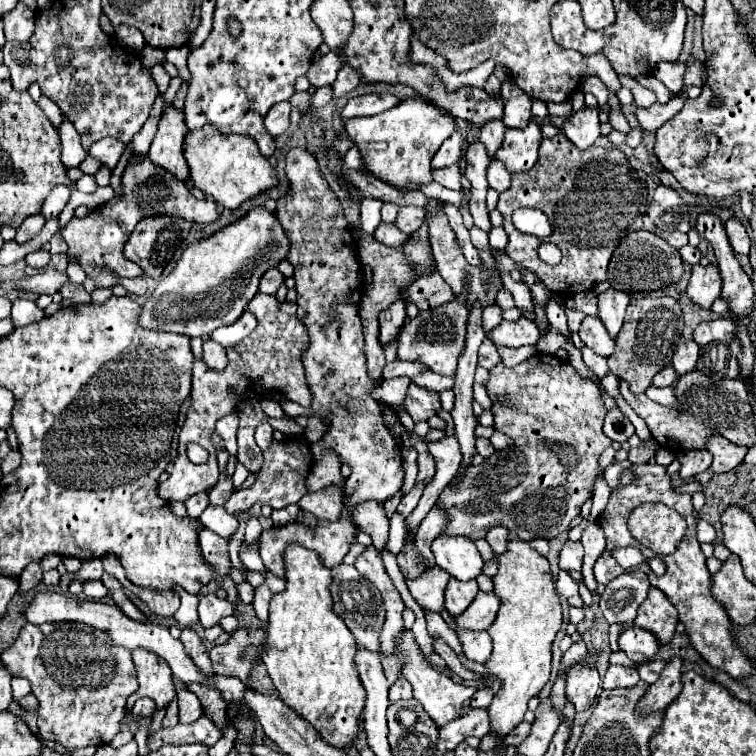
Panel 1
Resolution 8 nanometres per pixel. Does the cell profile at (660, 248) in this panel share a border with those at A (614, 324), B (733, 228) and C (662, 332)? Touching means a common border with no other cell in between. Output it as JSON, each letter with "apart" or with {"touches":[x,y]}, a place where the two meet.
{"A":{"touches":[620,290]},"B":"apart","C":{"touches":[640,294]}}

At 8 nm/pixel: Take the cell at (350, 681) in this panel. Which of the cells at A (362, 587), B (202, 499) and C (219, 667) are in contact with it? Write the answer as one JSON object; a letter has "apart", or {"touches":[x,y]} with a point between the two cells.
{"A":{"touches":[339,614]},"B":"apart","C":{"touches":[264,641]}}

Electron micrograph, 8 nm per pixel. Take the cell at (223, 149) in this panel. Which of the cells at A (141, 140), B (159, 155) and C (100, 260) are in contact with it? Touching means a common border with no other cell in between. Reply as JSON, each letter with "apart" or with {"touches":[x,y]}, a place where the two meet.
{"A":"apart","B":{"touches":[184,155]},"C":{"touches":[214,200]}}

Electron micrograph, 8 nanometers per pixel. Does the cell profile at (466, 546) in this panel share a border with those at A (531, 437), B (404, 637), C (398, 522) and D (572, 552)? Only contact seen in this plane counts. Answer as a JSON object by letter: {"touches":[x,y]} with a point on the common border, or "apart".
{"A":{"touches":[461,535]},"B":"apart","C":"apart","D":"apart"}

